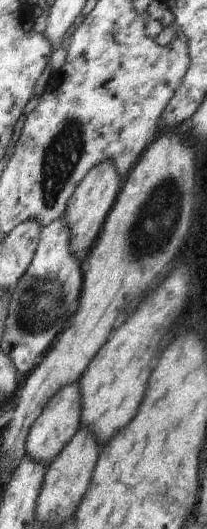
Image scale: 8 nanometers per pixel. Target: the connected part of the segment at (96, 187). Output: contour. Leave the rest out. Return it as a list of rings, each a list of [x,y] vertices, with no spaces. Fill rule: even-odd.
[[[103,161],[97,167],[93,167],[85,179],[75,188],[73,195],[67,201],[67,209],[62,218],[67,221],[69,227],[69,239],[71,239],[71,253],[73,255],[82,255],[84,259],[90,249],[94,246],[99,232],[103,227],[103,222],[113,207],[115,199],[122,187],[121,179],[117,175],[117,169],[111,161]]]

